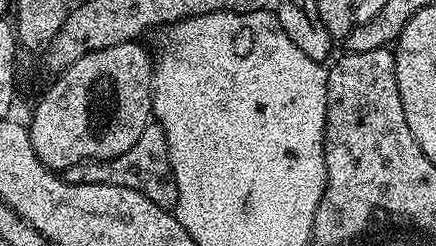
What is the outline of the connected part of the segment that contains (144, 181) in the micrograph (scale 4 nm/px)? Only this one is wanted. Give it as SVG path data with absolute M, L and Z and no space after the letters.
M157 123L146 126L144 135L124 151L124 155L116 155L111 161L81 161L72 167L61 170L62 180L68 183L100 183L128 187L132 191L140 191L140 195L148 195L152 203L161 209L173 209L178 206L178 188L172 175L172 163L168 159L168 139Z

